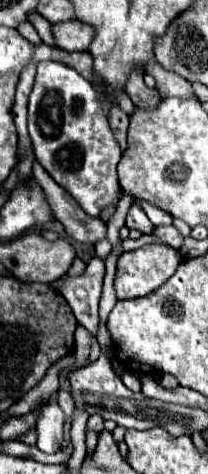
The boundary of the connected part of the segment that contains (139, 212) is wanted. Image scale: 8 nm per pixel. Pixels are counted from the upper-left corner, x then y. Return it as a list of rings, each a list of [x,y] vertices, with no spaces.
[[[131,205],[129,213],[127,213],[127,227],[137,229],[141,233],[153,233],[153,229],[155,229],[139,205]]]

